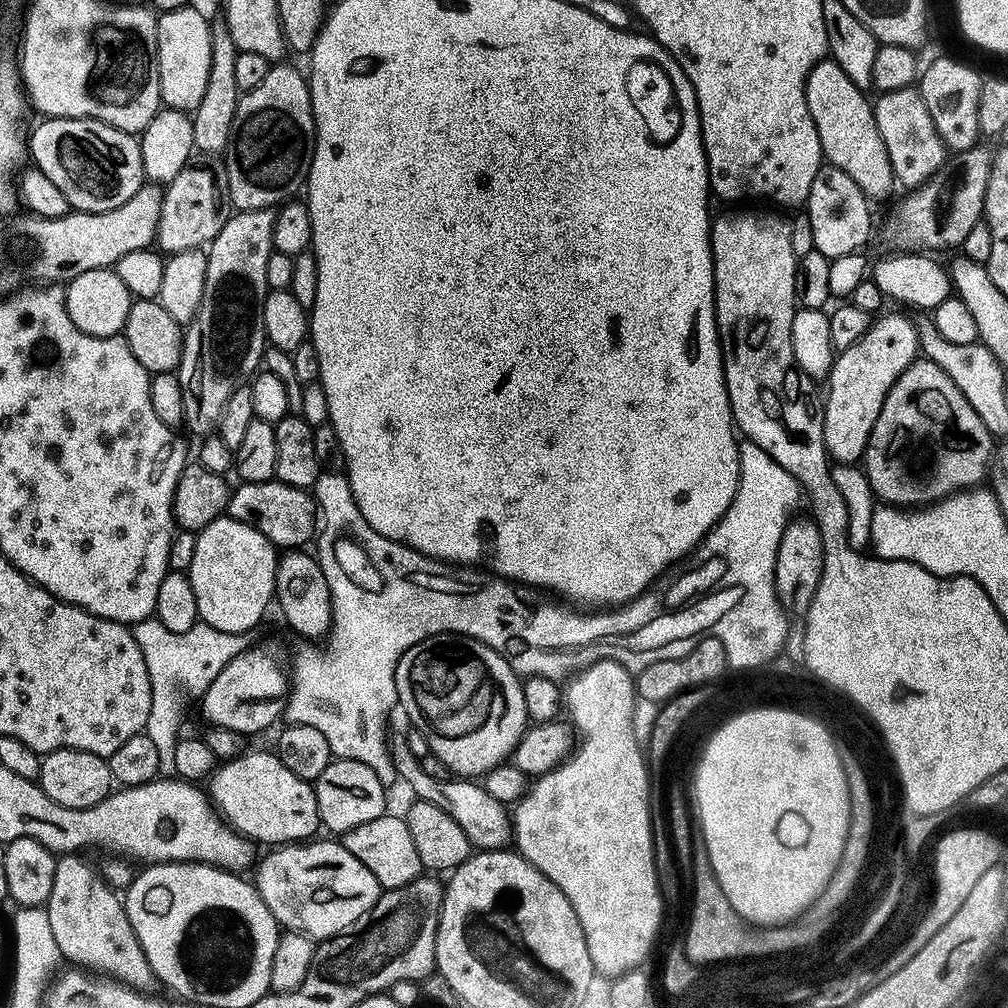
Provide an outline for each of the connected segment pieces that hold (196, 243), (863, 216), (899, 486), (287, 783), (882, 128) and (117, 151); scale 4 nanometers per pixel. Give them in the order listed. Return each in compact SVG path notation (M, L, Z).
M216 154L191 156L186 166L174 174L172 181L163 189L163 194L162 214L159 215L155 241L157 247L166 254L209 245L230 215L226 166Z
M825 163L814 178L814 186L810 186L810 194L806 201L806 211L810 218L810 227L814 230L814 249L827 256L829 260L842 254L861 251L872 232L872 212L870 201L864 191L846 174L846 170L838 170L838 166Z
M917 358L917 360L896 379L894 386L886 394L886 402L882 402L882 410L878 414L878 422L874 422L874 430L870 434L868 445L862 457L862 467L872 487L872 495L877 501L893 506L927 506L944 499L945 496L952 495L954 492L962 492L969 488L983 485L994 464L994 447L992 448L992 444L994 444L994 438L990 434L990 430L986 430L986 423L982 422L977 411L970 406L970 402L966 400L965 394L962 394L958 386L954 384L953 378L950 378L950 375L946 374L946 371L942 370L934 361Z
M245 750L232 760L223 761L210 777L211 803L234 831L253 842L283 846L308 842L321 831L315 787L286 770L275 751Z
M919 87L879 93L874 100L874 118L878 122L878 134L882 134L882 142L886 142L886 154L890 154L890 166L897 185L905 184L905 189L914 189L945 167L946 149L938 130L934 130L934 118L930 118L930 110L926 110L926 102L922 102Z
M49 116L39 121L41 124L37 126L26 140L26 148L30 153L31 163L39 168L42 174L46 174L46 178L50 178L50 182L54 182L54 186L58 186L58 190L62 190L62 194L66 194L69 209L77 212L101 212L102 210L114 210L114 206L122 206L122 202L134 198L134 194L138 194L138 190L144 187L146 177L144 175L144 167L142 166L142 150L140 149L140 141L131 132L123 132L114 126L110 126L106 122L98 122L90 118L58 118L57 116Z

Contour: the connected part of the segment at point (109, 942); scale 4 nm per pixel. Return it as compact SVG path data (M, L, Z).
M64 854L57 859L54 890L50 890L46 905L61 957L72 963L69 965L107 976L119 984L128 984L137 990L151 989L154 984L152 967L146 962L146 954L130 926L121 897L82 857L80 854Z

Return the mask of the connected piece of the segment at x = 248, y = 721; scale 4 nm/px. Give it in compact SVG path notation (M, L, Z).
M264 644L261 648L245 647L244 651L238 653L222 670L218 673L218 678L210 682L210 686L204 691L204 695L199 697L200 712L214 728L225 728L235 732L251 734L260 732L263 728L268 728L276 719L281 719L284 706L290 691L290 676L286 671L286 664L280 661L280 652L272 644Z

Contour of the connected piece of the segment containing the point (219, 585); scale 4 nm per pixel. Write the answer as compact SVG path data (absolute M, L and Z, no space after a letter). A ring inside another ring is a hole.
M227 518L210 522L210 526L203 528L197 535L194 562L186 573L194 586L194 598L198 598L200 620L223 632L248 634L248 631L263 618L268 603L273 603L277 559L277 549L265 536L258 534L258 530Z

